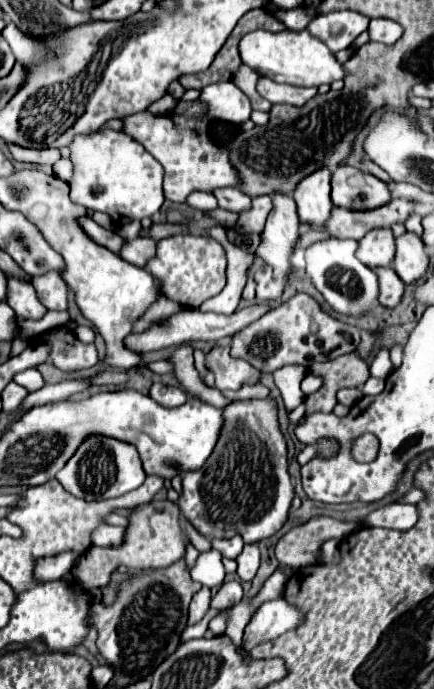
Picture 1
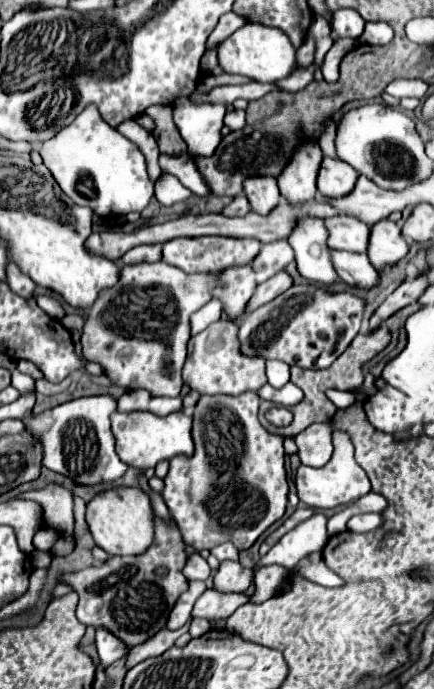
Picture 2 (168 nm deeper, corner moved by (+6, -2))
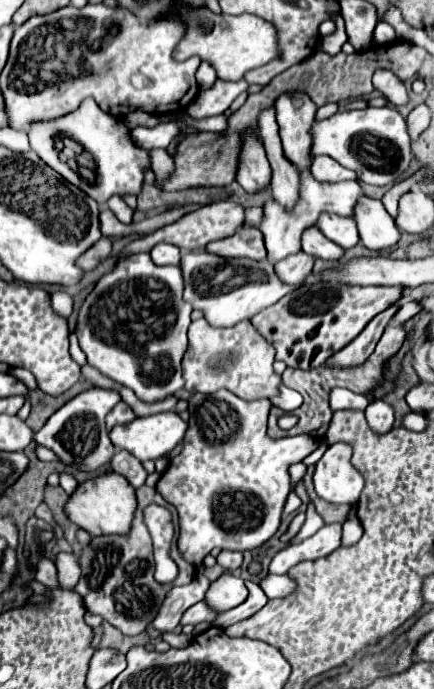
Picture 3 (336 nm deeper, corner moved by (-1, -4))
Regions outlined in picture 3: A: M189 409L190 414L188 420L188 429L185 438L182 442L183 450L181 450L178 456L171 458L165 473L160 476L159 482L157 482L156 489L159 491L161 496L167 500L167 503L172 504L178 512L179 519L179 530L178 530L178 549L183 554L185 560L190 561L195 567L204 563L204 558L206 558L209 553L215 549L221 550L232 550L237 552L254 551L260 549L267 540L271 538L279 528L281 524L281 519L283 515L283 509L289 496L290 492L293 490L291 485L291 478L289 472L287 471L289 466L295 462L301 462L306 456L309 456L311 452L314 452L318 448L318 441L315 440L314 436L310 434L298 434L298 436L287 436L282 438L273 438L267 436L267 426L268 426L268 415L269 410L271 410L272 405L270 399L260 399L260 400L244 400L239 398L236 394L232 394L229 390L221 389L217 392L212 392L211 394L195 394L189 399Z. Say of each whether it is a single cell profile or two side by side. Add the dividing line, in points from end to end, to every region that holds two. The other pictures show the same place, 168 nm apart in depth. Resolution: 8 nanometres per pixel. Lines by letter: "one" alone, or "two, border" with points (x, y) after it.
A: one

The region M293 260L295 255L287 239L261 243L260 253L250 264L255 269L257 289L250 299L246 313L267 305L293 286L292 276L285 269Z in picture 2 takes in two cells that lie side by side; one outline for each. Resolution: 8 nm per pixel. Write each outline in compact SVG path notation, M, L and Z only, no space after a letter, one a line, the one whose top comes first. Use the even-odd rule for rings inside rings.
M287 239L261 243L260 253L250 264L251 268L255 269L257 285L274 276L279 270L287 268L286 266L293 260L295 260L295 255Z
M282 269L274 274L274 276L268 278L268 280L265 280L265 282L261 282L257 285L254 296L250 299L246 313L258 309L260 306L267 305L268 302L286 292L288 288L293 286L292 281L292 276L288 274L286 269Z

